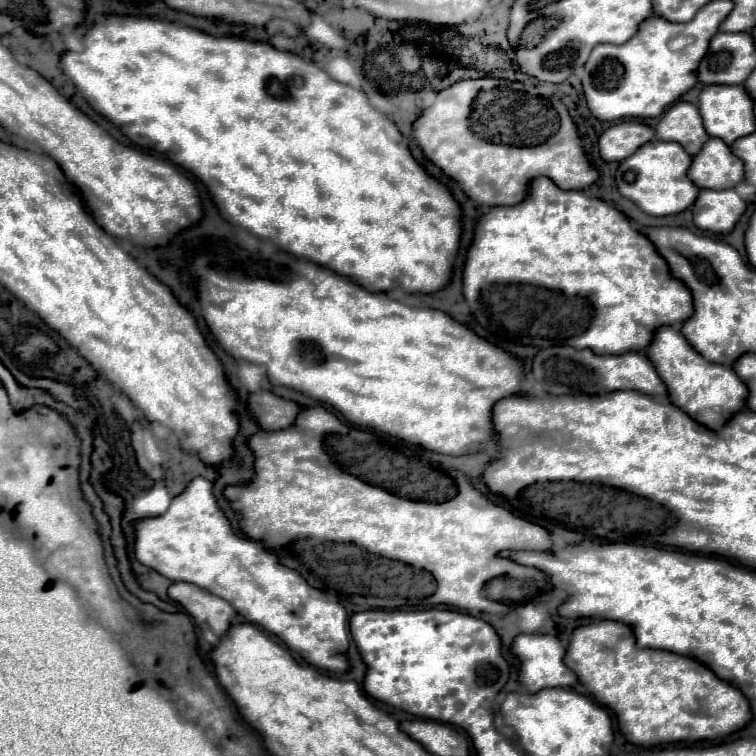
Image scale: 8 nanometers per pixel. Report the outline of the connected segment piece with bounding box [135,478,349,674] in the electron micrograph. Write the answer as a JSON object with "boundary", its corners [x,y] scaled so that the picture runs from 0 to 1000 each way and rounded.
{"boundary":[[[258,632],[242,653],[237,653],[224,675],[216,683],[184,688],[179,693],[181,698],[181,717],[179,717],[179,735],[187,746],[208,754],[218,765],[229,770],[253,770],[300,796],[313,807],[319,817],[324,817],[332,825],[345,828],[348,833],[364,839],[372,844],[385,860],[390,860],[406,878],[454,892],[462,886],[462,844],[456,841],[456,823],[459,823],[459,807],[448,796],[433,794],[433,788],[425,780],[417,780],[406,772],[406,767],[380,749],[374,749],[366,738],[366,733],[356,725],[351,725],[345,717],[313,709],[306,701],[306,690],[298,683],[298,677],[287,669],[287,659],[282,653],[282,638],[271,632]]]}

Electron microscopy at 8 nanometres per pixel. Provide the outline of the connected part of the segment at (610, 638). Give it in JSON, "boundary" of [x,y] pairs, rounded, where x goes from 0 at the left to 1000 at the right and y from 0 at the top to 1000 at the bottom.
{"boundary":[[[787,820],[776,828],[766,828],[753,849],[747,876],[763,892],[766,902],[798,934],[813,942],[827,976],[848,989],[864,989],[872,984],[905,987],[919,983],[919,979],[959,976],[985,963],[996,952],[991,926],[983,921],[980,913],[972,913],[972,907],[951,899],[946,892],[940,892],[940,886],[935,886],[935,881],[909,868],[888,865],[880,860],[845,857],[837,833],[824,823]]]}

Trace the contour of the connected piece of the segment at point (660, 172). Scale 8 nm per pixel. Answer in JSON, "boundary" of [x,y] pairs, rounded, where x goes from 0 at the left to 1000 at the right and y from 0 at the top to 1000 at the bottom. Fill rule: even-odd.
{"boundary":[[[861,185],[853,193],[848,193],[835,209],[827,209],[816,228],[813,241],[819,254],[837,265],[851,280],[861,286],[885,286],[898,283],[909,275],[914,275],[914,267],[919,267],[919,257],[925,257],[925,246],[909,235],[909,225],[914,222],[914,209],[903,193],[893,193],[893,188],[872,188]]]}

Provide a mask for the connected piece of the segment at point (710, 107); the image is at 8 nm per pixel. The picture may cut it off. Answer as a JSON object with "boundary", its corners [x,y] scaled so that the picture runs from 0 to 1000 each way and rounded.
{"boundary":[[[933,114],[925,127],[925,148],[930,153],[935,177],[954,183],[962,190],[999,175],[996,143],[999,143],[999,132],[993,130],[985,114]]]}

